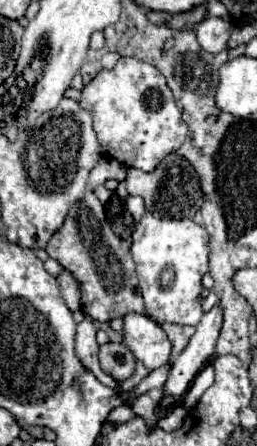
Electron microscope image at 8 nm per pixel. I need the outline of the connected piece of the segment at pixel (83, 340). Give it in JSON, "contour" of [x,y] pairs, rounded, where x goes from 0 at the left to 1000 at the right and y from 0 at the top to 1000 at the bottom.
{"contour":[[[323,715],[307,729],[300,729],[300,751],[292,751],[292,791],[307,800],[307,809],[416,868],[432,868],[463,879],[463,865],[451,854],[440,854],[416,836],[393,832],[385,823],[385,805],[377,805],[377,791],[385,791],[385,774],[370,765],[370,729],[354,715]]]}

